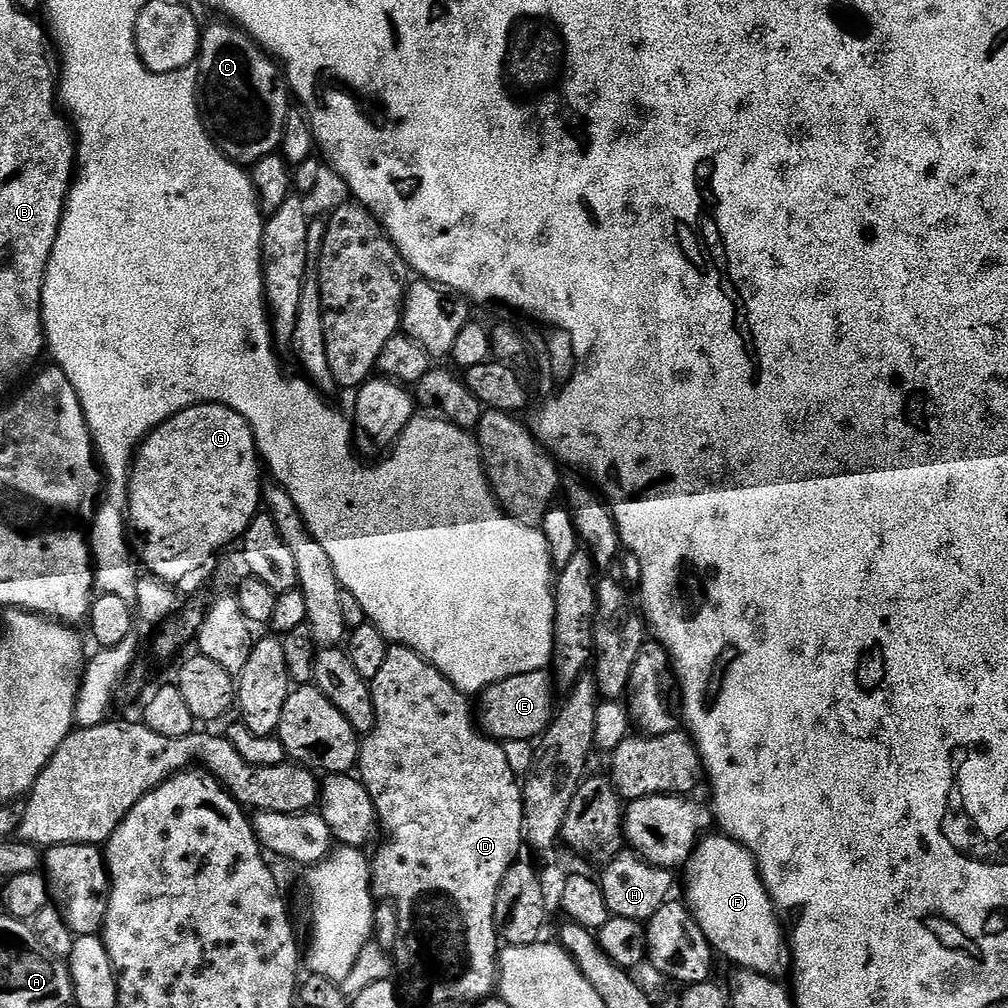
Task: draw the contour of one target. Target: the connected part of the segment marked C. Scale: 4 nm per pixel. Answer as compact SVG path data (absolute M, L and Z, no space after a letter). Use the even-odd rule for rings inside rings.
M223 23L212 24L200 32L200 50L194 64L198 70L196 99L200 106L200 116L204 120L204 128L220 153L235 164L251 166L262 158L280 152L284 127L288 125L290 89L281 65L273 57L235 24Z

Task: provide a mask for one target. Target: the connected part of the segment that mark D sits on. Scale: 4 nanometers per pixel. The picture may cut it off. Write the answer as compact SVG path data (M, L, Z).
M392 646L388 649L388 657L378 670L378 674L370 681L372 689L372 709L376 721L372 731L363 737L358 761L358 779L370 794L376 807L376 819L382 832L388 835L388 841L381 846L370 860L372 869L372 890L377 897L392 896L391 903L396 910L396 921L400 938L398 952L404 956L412 956L412 964L416 969L412 976L420 980L424 976L424 988L432 1000L440 1004L472 1004L489 999L498 988L498 937L494 922L494 906L498 886L502 878L506 878L506 870L517 863L516 856L524 844L524 793L518 783L518 775L511 770L497 741L485 736L474 719L474 708L468 705L469 697L455 688L429 660L421 658L417 652L409 648Z

